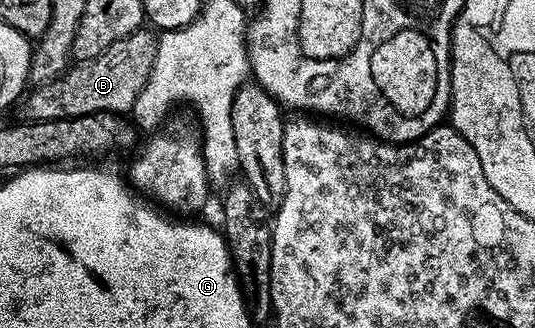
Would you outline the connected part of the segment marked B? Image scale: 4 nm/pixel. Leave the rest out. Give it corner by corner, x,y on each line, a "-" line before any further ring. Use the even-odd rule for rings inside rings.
152,30
132,31
127,37
115,41
94,59
86,59
70,66
59,78
50,83
34,86
24,100
25,111
33,121
59,121
100,111
129,113
136,98
142,93
155,65
158,36

